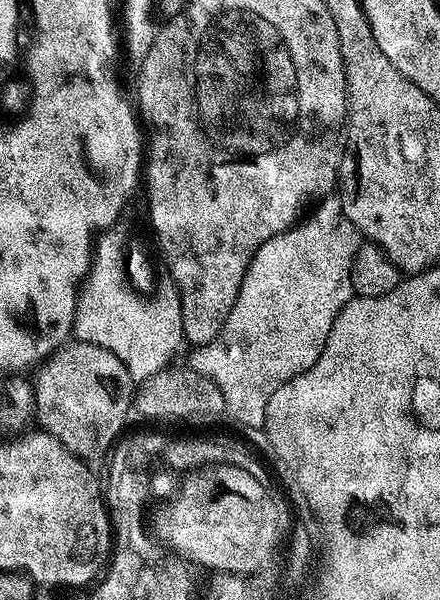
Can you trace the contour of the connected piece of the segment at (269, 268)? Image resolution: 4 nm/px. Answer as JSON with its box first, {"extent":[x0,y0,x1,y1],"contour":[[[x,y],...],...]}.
{"extent":[188,203,360,430],"contour":[[[330,203],[319,204],[297,227],[290,229],[286,233],[276,235],[272,239],[268,239],[258,248],[256,255],[250,261],[250,266],[246,269],[242,286],[236,295],[236,303],[232,307],[232,311],[226,320],[228,327],[220,327],[216,339],[212,339],[207,345],[197,346],[197,348],[193,350],[194,354],[191,355],[190,361],[188,361],[189,368],[194,369],[200,375],[204,375],[208,379],[212,379],[212,383],[216,383],[216,387],[220,387],[220,395],[224,395],[226,413],[229,414],[229,416],[234,416],[240,424],[247,425],[250,429],[261,430],[263,426],[265,426],[268,399],[270,396],[280,387],[284,387],[284,383],[288,379],[292,379],[296,375],[308,371],[308,367],[312,367],[312,363],[316,363],[316,359],[320,359],[320,351],[324,351],[324,343],[328,343],[328,331],[332,331],[332,323],[336,323],[336,315],[340,315],[340,311],[349,303],[351,297],[354,296],[350,272],[352,271],[352,259],[356,255],[360,244],[360,234],[358,230],[352,227],[350,220],[342,214],[341,204],[326,204]]]}

